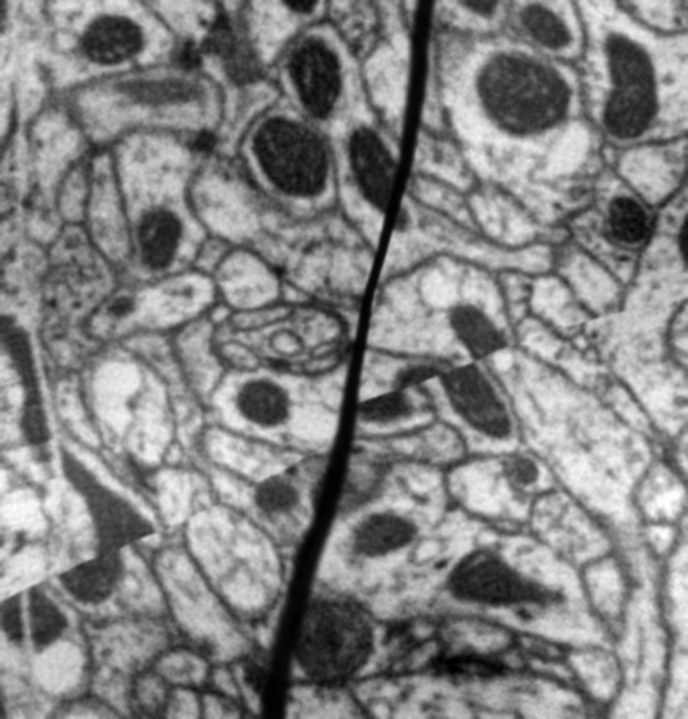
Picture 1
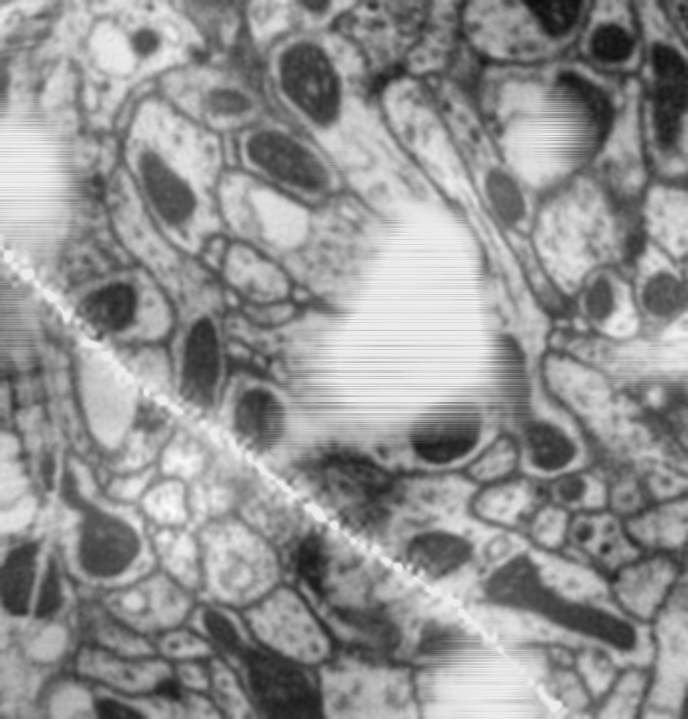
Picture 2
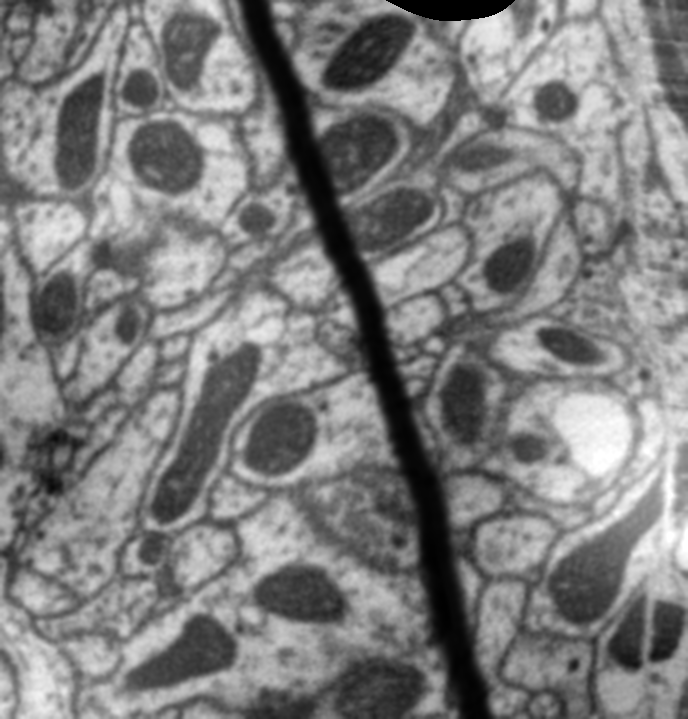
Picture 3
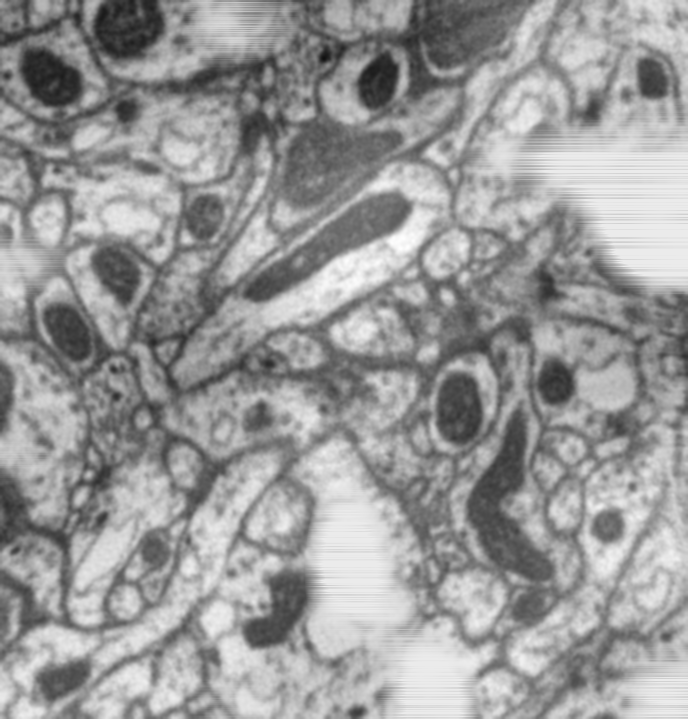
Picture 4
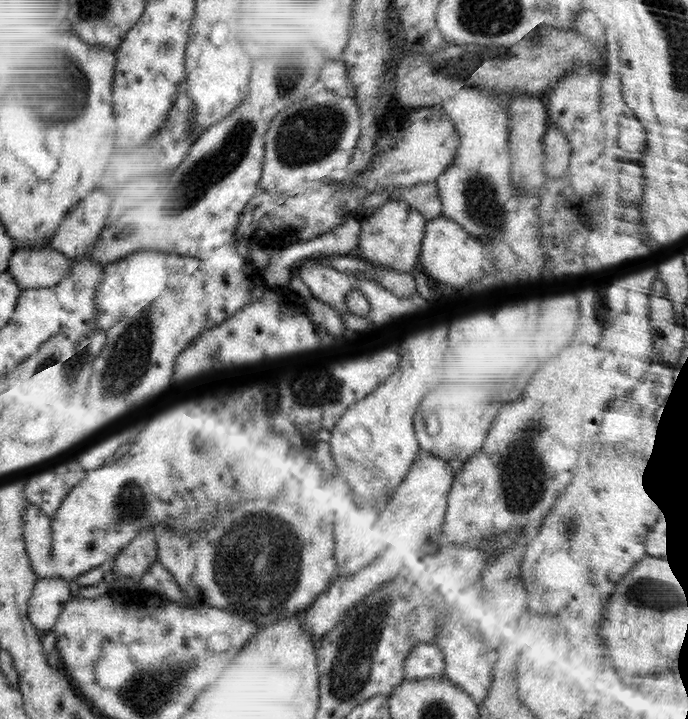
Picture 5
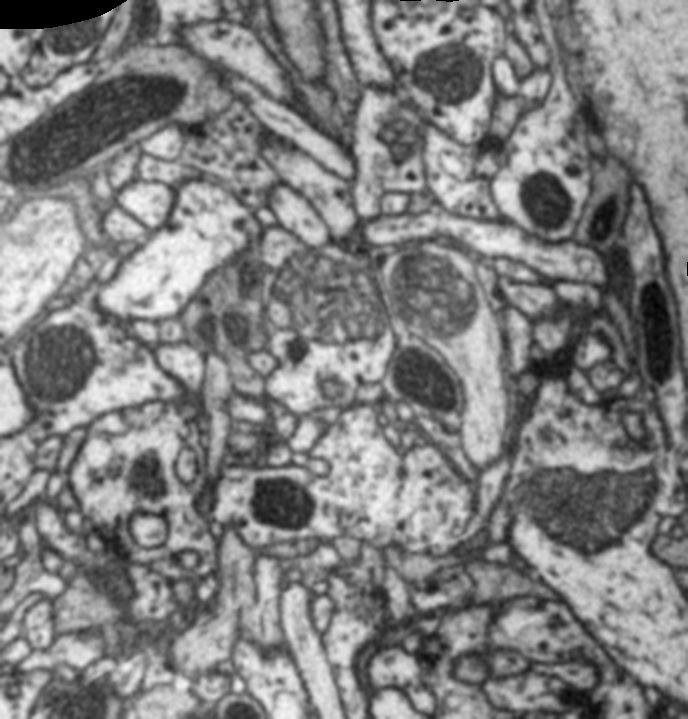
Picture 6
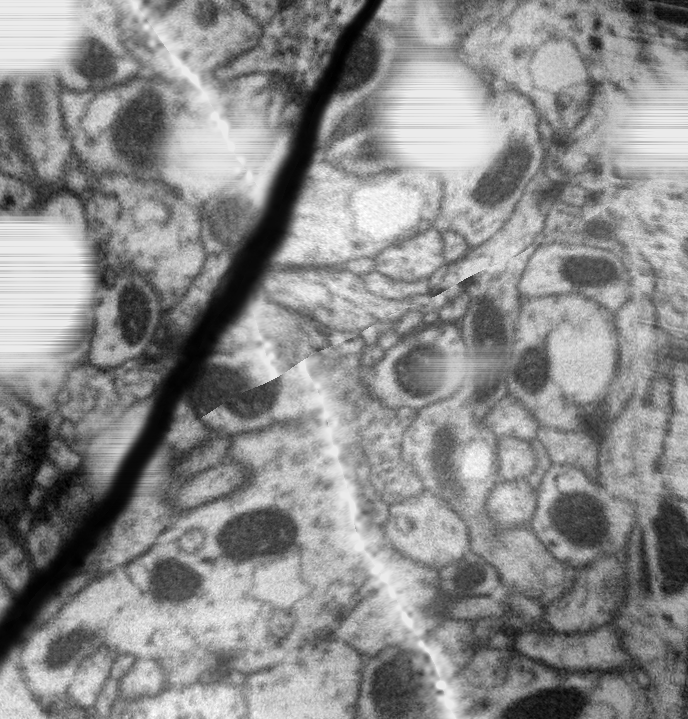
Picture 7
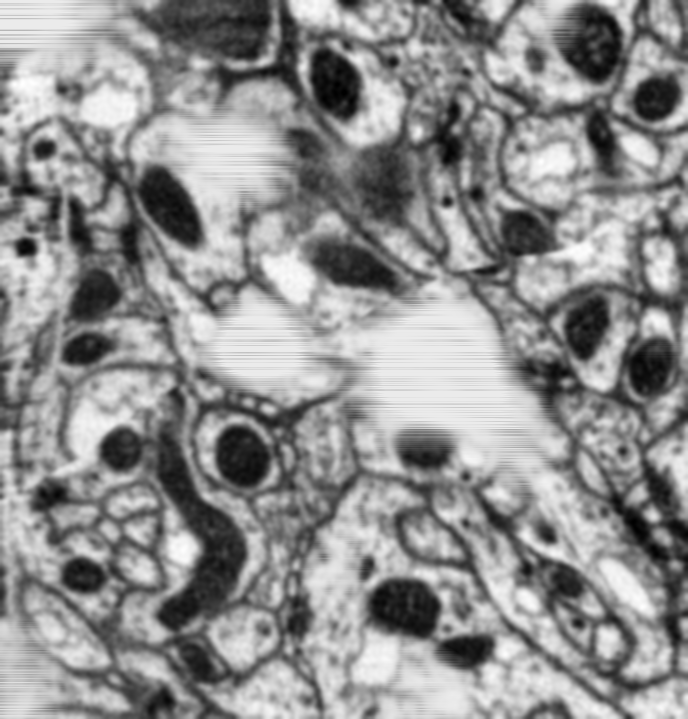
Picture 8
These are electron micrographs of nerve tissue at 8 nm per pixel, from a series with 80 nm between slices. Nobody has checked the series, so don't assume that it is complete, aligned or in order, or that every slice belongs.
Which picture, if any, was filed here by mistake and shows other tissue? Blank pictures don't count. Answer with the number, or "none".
6

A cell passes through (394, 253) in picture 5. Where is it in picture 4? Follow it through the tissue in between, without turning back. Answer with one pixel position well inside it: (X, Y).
(450, 252)

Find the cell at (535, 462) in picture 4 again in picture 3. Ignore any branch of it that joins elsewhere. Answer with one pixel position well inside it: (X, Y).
(509, 545)

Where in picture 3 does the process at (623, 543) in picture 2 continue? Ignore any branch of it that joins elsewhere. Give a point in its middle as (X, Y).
(122, 607)

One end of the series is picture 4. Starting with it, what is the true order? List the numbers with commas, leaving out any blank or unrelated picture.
4, 8, 7, 2, 3, 1, 5

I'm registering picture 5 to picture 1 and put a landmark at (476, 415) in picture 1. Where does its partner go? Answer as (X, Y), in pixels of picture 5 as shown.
(128, 384)

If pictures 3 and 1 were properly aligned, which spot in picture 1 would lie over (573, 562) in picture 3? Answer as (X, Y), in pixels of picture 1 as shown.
(137, 520)

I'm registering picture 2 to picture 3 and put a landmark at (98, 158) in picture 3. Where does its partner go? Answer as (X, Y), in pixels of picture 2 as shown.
(648, 132)

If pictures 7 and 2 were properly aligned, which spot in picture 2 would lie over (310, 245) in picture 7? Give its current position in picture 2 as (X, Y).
(340, 284)

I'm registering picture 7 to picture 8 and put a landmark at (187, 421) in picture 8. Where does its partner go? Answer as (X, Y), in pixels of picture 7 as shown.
(476, 334)

